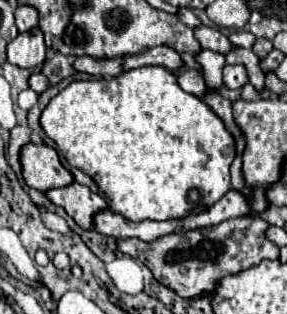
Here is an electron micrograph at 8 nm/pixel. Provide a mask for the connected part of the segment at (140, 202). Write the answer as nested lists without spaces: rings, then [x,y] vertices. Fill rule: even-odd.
[[[163,66],[127,70],[115,78],[71,82],[45,106],[41,128],[71,166],[87,172],[97,182],[109,198],[109,210],[131,222],[199,214],[231,190],[229,166],[237,154],[233,134],[201,98],[183,92],[177,76]]]

